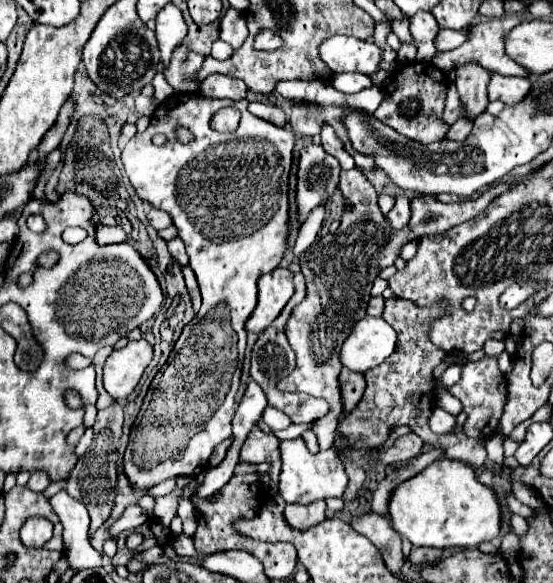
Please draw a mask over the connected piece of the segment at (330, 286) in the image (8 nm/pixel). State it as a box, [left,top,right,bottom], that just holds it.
[277,168,531,450]

